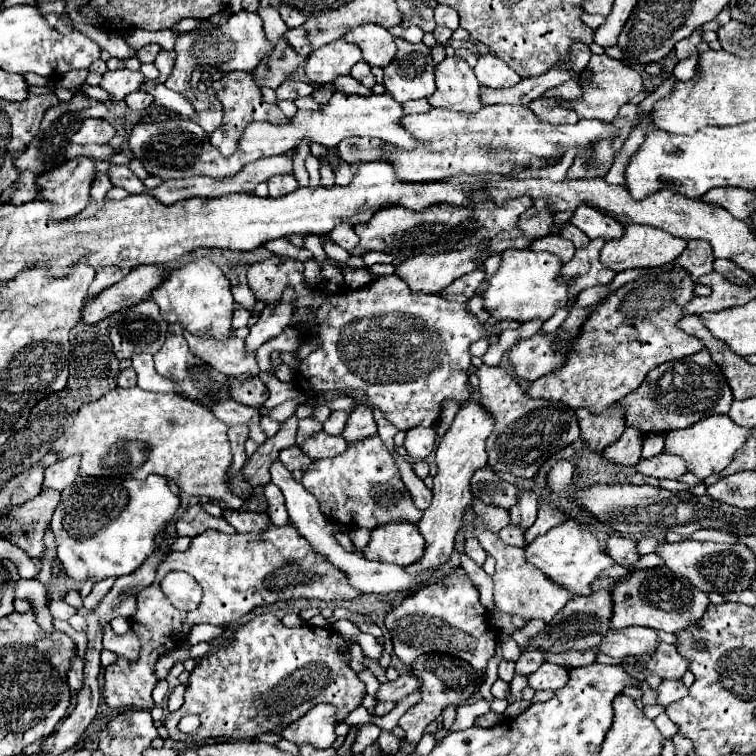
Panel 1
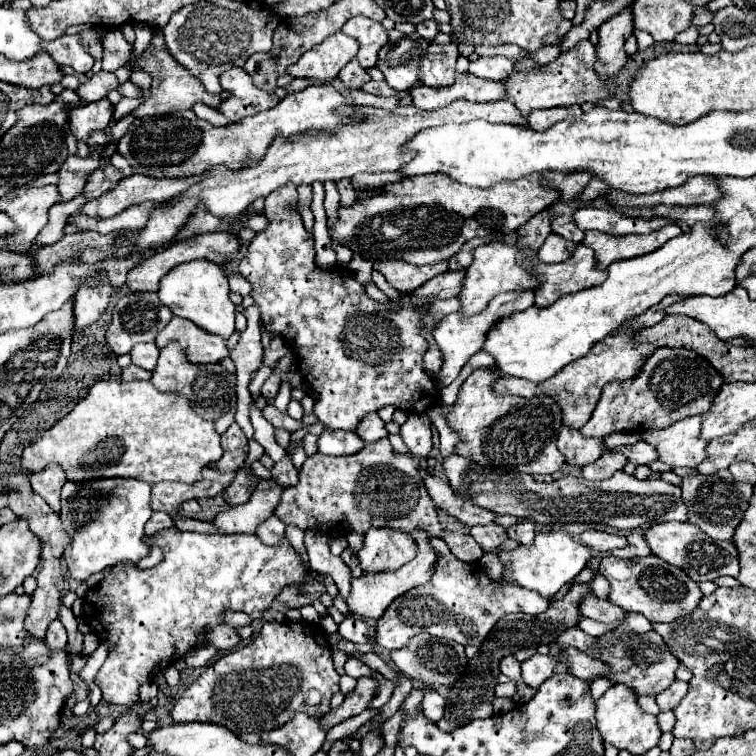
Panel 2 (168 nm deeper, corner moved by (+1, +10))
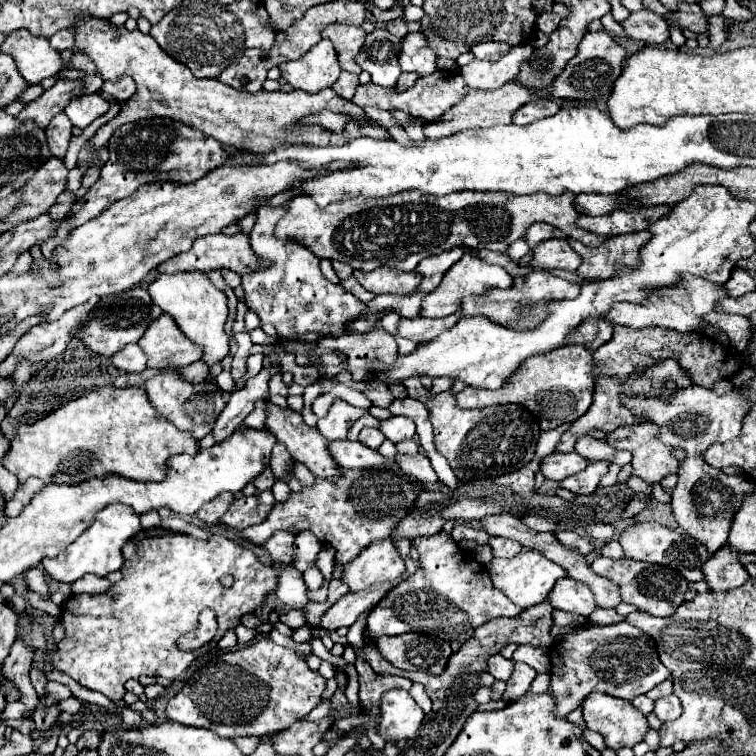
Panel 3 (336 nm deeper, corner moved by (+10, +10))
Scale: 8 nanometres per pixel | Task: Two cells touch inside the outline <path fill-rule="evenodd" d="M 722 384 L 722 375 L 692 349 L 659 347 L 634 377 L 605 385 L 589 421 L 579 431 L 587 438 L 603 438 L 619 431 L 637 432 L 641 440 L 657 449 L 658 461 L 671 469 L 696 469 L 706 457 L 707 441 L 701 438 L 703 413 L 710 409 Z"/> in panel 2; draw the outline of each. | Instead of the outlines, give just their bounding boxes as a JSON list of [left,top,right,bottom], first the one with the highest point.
[[579,347,724,438],[639,414,707,469]]

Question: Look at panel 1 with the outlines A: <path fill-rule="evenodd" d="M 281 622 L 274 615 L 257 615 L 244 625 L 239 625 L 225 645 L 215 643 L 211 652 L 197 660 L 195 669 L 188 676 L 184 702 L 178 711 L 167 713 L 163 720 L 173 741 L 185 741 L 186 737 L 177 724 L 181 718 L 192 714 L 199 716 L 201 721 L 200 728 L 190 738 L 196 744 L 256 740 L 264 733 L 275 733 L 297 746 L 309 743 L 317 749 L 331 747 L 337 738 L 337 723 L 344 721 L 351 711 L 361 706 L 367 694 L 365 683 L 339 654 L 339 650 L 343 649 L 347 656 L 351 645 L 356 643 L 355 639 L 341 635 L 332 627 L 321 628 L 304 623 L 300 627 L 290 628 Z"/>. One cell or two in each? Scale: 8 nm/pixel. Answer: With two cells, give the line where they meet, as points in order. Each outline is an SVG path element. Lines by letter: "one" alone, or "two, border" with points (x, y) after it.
A: two, border (339, 721), (332, 704), (321, 702), (291, 722), (280, 734)

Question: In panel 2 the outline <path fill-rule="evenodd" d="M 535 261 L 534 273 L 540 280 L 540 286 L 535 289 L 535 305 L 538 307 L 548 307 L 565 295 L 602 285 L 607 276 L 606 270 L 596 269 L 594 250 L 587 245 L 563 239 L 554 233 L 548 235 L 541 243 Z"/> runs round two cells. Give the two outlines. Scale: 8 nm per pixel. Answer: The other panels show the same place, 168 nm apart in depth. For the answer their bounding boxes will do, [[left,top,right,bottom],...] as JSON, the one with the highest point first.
[[535,233,579,264],[534,244,607,307]]

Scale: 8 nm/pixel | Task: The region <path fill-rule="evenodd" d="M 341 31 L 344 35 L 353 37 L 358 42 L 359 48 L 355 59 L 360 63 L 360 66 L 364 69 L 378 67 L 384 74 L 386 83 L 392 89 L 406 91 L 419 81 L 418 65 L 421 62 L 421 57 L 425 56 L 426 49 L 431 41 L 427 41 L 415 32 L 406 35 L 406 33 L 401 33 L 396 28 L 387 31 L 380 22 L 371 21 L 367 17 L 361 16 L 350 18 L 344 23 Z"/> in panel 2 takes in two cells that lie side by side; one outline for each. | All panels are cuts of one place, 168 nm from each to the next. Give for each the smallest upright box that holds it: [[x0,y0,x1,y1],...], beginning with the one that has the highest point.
[[341,17,388,69],[376,28,431,91]]

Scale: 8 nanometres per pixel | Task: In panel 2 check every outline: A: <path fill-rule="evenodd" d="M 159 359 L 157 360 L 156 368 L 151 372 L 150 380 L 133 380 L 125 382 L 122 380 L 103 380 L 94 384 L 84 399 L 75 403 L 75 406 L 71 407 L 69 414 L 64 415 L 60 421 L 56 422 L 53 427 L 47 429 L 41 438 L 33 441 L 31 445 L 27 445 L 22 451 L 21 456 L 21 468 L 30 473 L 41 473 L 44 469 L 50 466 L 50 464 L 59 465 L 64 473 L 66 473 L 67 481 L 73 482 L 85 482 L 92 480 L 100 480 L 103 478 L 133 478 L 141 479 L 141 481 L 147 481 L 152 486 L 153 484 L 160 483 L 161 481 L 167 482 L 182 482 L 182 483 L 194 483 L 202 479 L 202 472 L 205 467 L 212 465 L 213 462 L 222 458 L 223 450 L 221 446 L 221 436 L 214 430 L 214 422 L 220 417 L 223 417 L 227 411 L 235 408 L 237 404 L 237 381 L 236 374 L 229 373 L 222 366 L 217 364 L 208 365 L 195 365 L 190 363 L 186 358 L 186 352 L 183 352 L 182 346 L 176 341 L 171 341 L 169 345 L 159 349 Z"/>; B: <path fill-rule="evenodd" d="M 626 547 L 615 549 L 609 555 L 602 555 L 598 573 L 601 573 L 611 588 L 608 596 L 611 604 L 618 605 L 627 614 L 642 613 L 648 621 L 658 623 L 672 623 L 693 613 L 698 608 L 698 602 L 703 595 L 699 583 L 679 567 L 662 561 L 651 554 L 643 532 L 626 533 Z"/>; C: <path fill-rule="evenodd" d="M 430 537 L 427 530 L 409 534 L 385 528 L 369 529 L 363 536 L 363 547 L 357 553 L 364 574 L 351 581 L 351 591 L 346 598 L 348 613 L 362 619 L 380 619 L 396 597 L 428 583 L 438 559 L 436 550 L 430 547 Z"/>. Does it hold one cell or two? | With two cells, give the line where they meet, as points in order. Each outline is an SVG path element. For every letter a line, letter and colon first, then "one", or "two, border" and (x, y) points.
A: two, border (148, 380), (162, 391), (174, 392), (183, 396), (196, 412), (213, 422)
B: two, border (611, 553), (618, 558), (632, 558), (650, 554)
C: two, border (408, 534), (415, 545), (414, 555), (409, 560), (393, 570), (364, 573)

